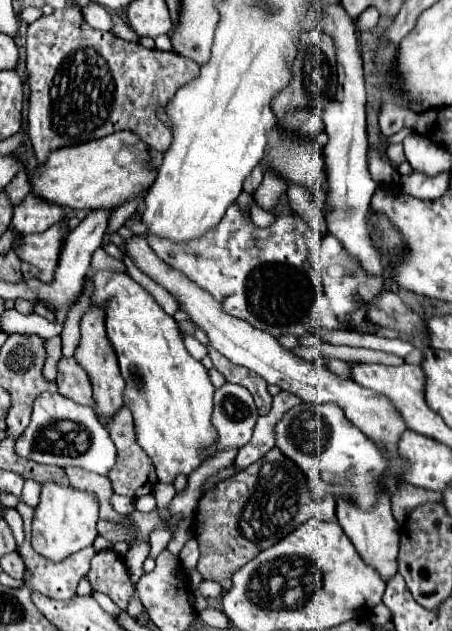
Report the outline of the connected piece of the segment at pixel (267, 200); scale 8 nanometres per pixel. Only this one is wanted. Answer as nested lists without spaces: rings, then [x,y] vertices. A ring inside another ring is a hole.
[[[264,171],[264,181],[262,181],[262,185],[258,187],[258,191],[254,193],[254,199],[256,199],[256,203],[258,203],[262,209],[270,211],[270,209],[278,203],[278,197],[280,197],[286,189],[288,189],[288,183],[286,183],[284,179],[280,179],[278,175],[274,175],[272,171],[270,171],[270,173]]]

